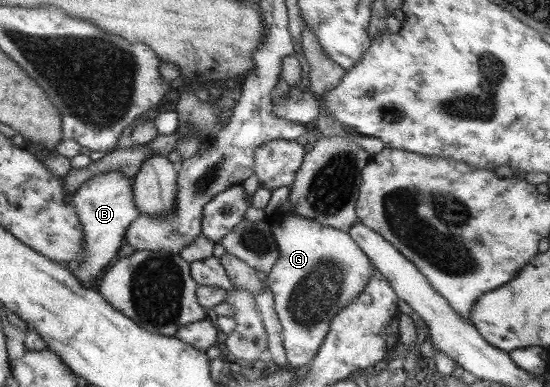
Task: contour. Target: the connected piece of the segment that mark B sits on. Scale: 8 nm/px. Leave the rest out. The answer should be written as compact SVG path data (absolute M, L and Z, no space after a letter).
M120 171L103 172L83 182L68 200L78 215L84 239L84 257L74 267L77 269L74 274L83 281L93 279L112 257L116 257L123 244L125 230L140 214L134 204L133 188L129 185L129 178L121 175Z

